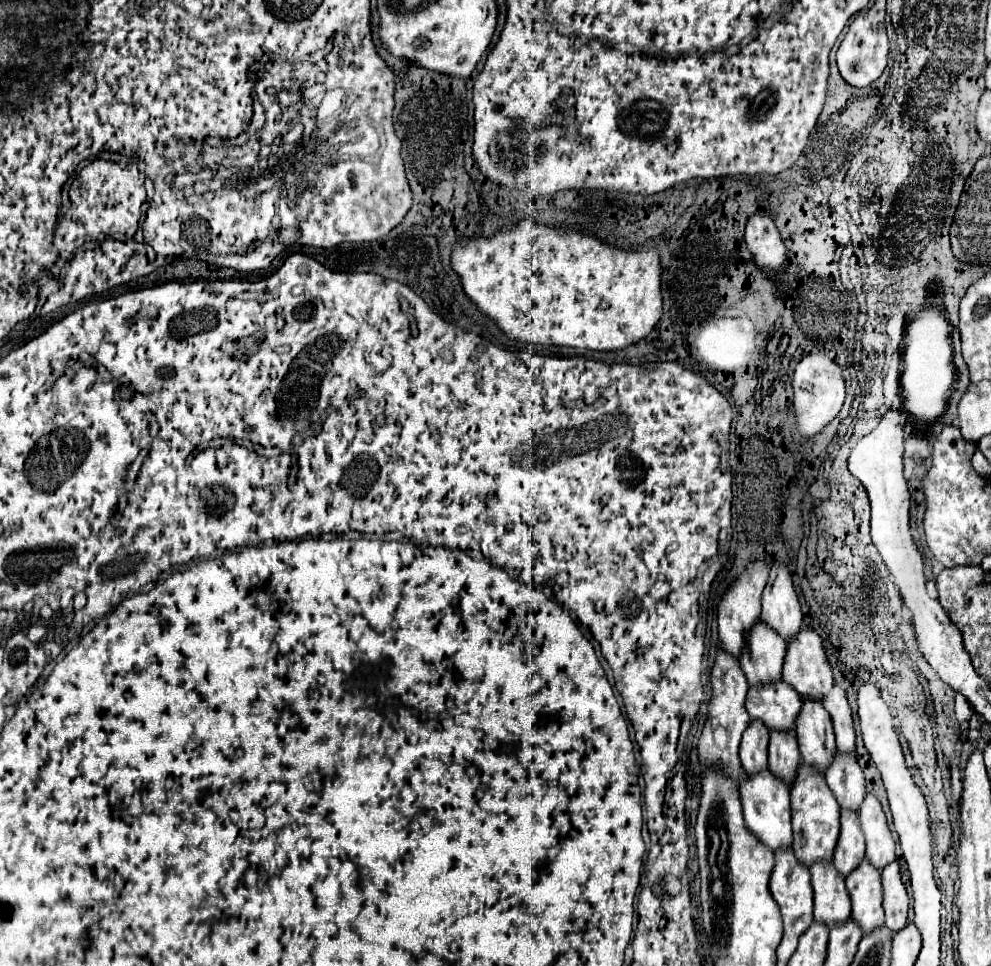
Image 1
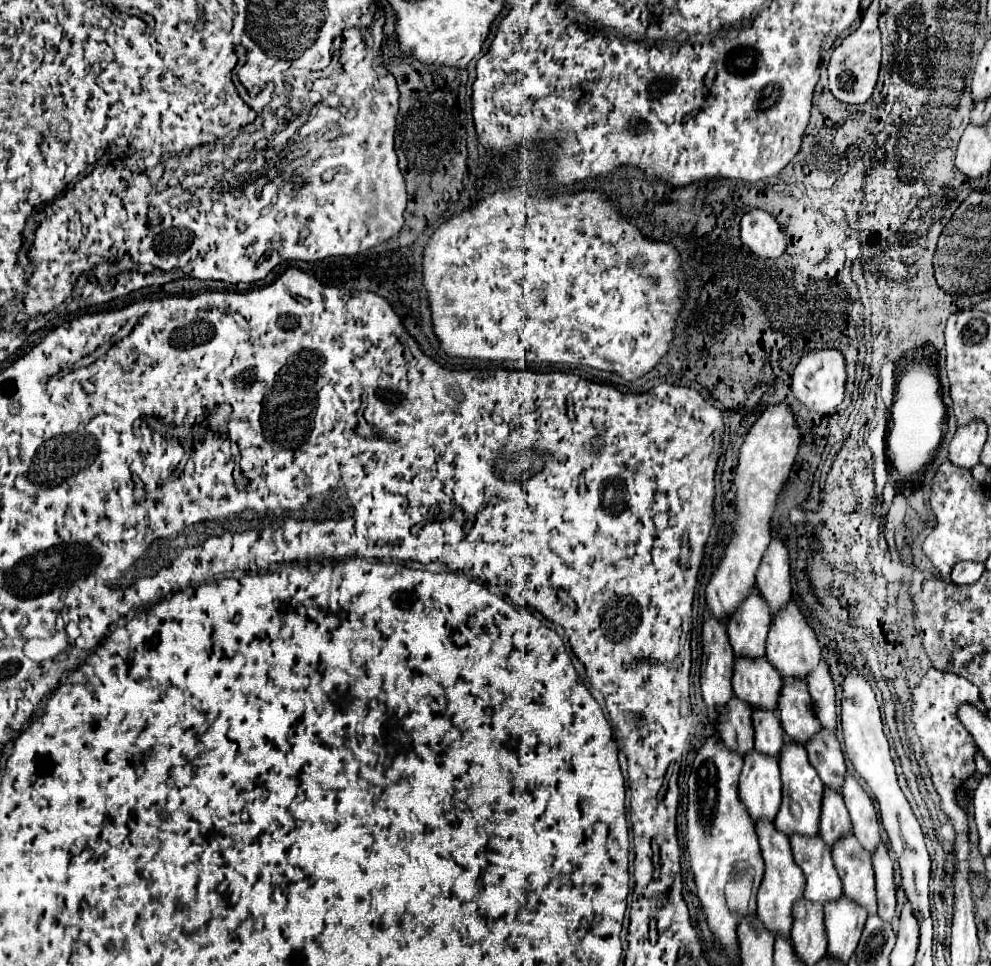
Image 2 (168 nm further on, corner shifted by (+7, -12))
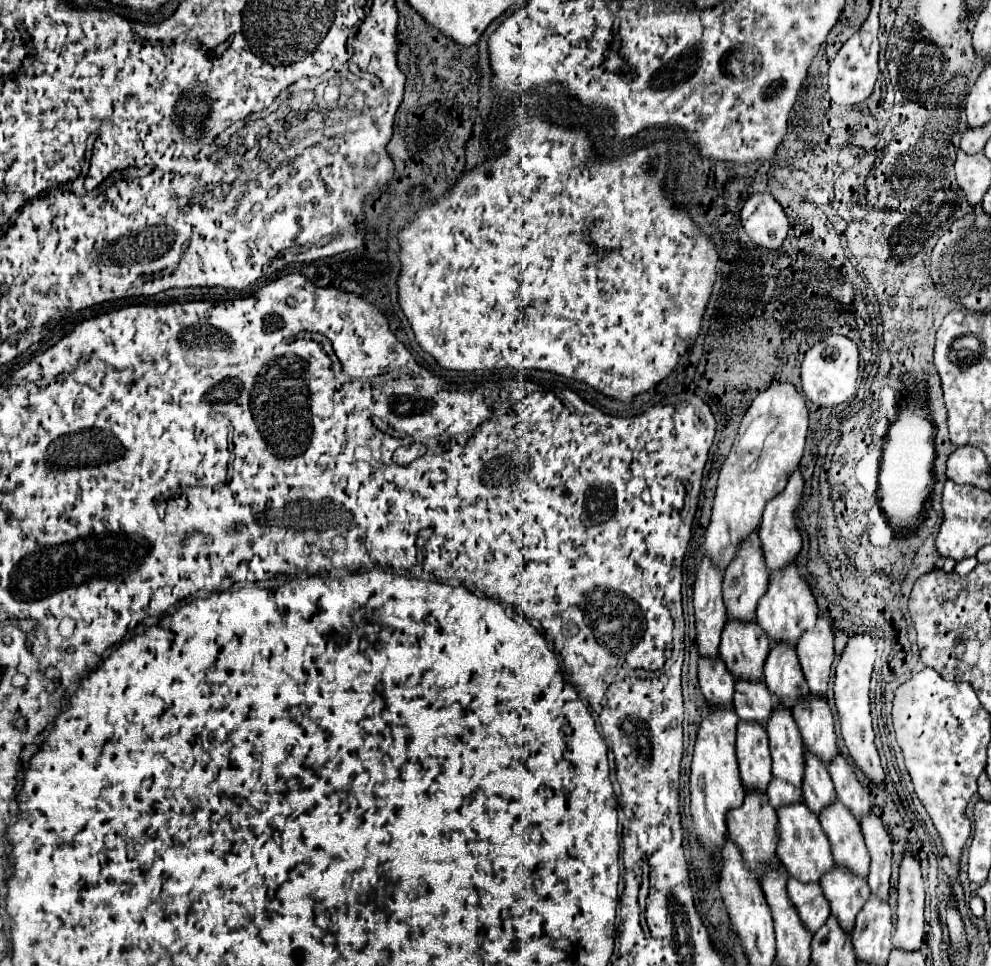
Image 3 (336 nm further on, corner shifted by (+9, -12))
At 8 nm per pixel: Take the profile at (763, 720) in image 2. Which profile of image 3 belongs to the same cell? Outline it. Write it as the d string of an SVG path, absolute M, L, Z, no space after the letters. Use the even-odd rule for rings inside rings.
M736 683L734 709L740 719L766 725L772 715L772 695L764 683Z

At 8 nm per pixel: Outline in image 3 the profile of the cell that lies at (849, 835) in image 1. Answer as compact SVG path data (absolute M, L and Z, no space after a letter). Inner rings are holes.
M804 751L804 763L804 803L814 813L820 813L826 805L830 805L836 799L834 783L826 771L826 765L820 763L820 759L816 759L814 755L808 755L808 751Z

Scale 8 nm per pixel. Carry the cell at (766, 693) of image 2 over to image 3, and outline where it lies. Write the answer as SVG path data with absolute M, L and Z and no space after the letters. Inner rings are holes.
M728 619L720 639L720 657L736 679L760 681L768 651L768 637L758 623L732 623Z

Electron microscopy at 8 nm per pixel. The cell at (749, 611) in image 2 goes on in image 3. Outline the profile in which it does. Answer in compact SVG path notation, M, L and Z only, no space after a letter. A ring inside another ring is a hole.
M758 531L750 539L740 543L740 551L736 551L736 559L732 559L730 567L724 573L724 605L730 617L740 621L752 621L756 617L756 603L766 593L768 587L768 567L764 567L764 551L760 551L760 537Z

